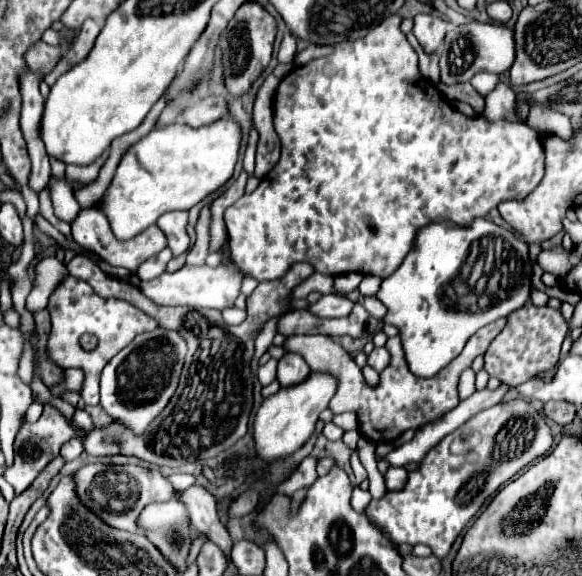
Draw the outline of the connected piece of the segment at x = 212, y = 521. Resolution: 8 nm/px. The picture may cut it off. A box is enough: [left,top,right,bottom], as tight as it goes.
[177,484,231,554]

